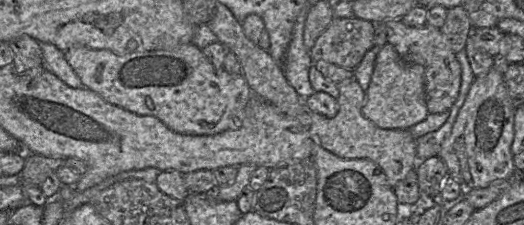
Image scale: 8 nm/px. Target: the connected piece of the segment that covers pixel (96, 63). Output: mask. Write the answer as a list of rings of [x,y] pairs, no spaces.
[[[193,43],[172,50],[151,50],[118,55],[110,50],[74,47],[65,52],[65,58],[81,82],[107,102],[137,115],[154,116],[171,130],[193,135],[214,135],[238,128],[242,112],[254,94],[242,74],[232,75],[225,69],[216,69]]]

